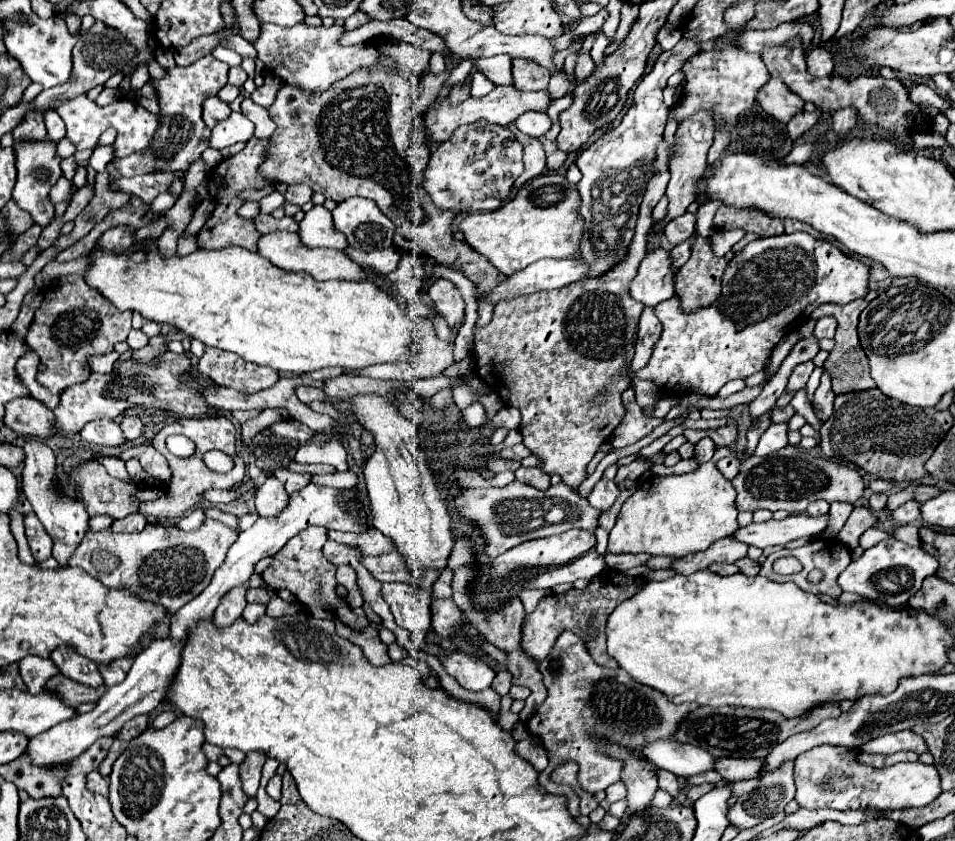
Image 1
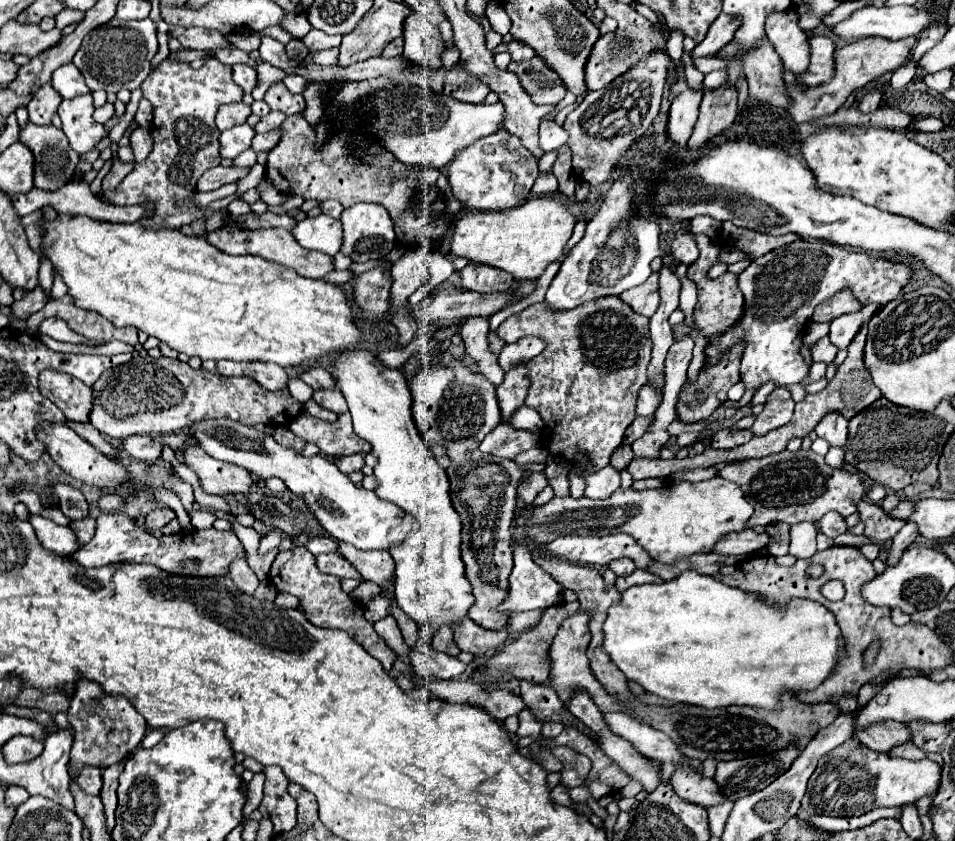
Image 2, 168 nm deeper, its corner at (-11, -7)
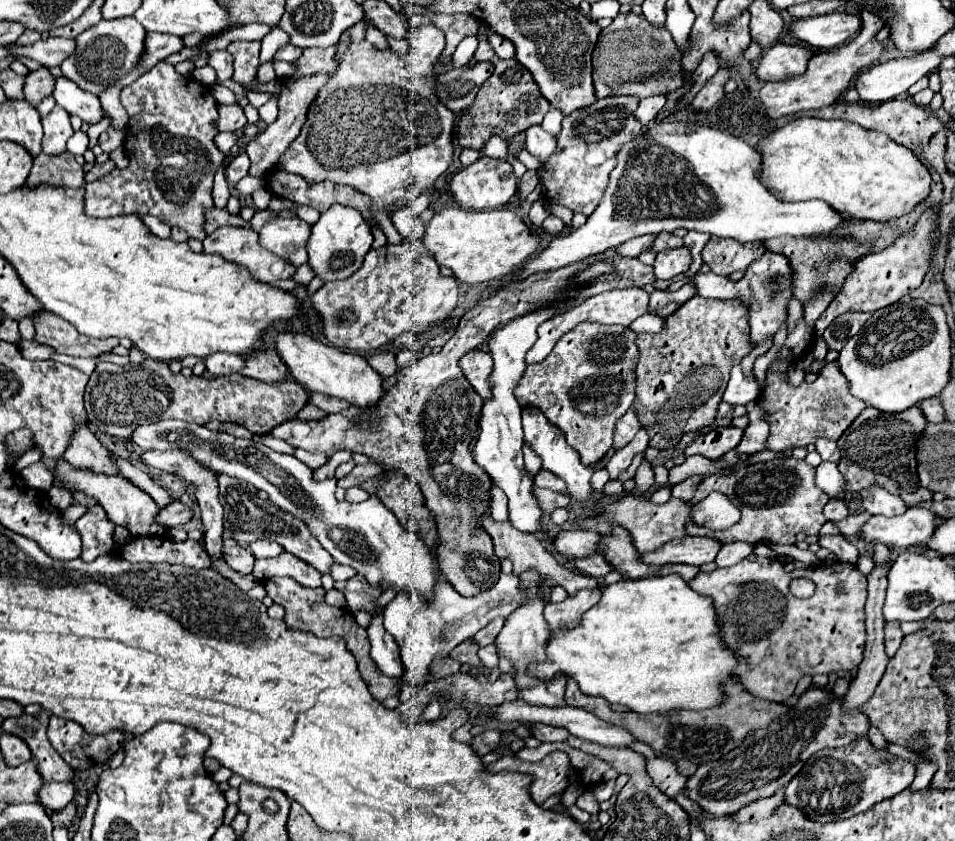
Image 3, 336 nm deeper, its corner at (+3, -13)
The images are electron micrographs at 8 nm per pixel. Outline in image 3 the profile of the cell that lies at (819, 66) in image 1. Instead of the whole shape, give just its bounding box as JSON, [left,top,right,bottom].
[756,44,814,82]

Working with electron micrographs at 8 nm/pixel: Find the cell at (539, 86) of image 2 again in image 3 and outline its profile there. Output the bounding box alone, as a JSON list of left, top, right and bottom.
[458,52,550,150]

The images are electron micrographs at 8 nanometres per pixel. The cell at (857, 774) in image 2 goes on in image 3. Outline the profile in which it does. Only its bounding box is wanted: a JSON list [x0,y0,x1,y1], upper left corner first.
[786,738,916,822]

